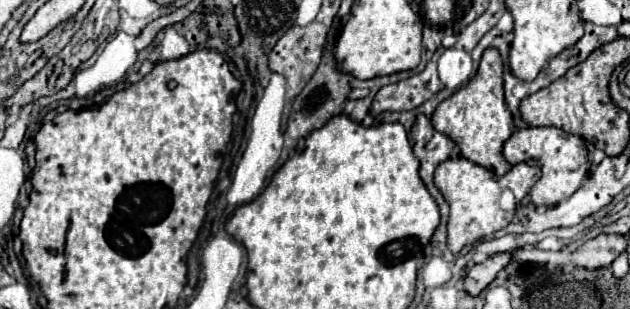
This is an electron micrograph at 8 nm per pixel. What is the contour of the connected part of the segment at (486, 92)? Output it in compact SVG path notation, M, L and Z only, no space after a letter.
M486 48L476 76L464 88L460 88L450 98L440 102L432 114L432 126L438 132L450 136L458 144L460 154L466 160L470 160L498 176L506 174L512 168L502 156L502 146L514 132L512 114L504 102L502 77L503 63L500 52L496 48Z

